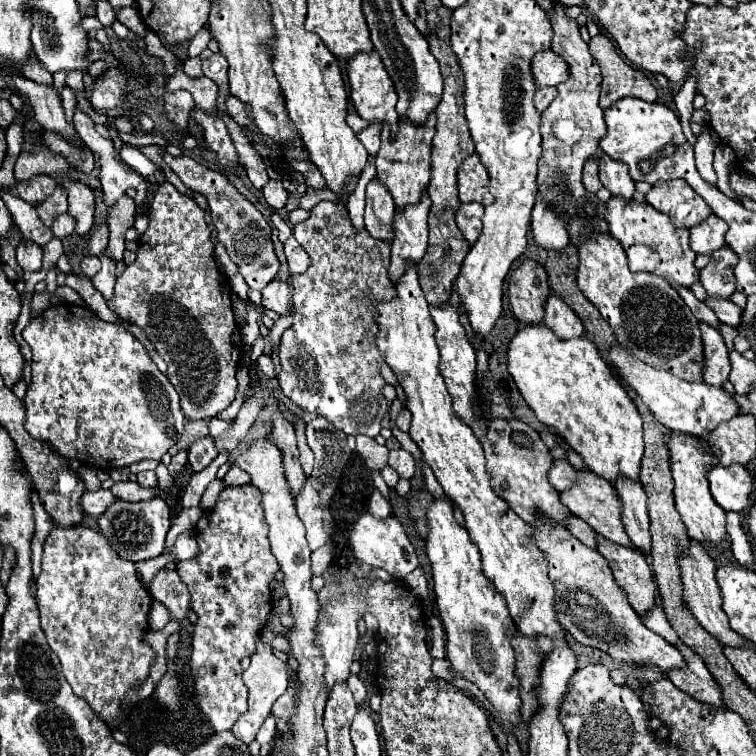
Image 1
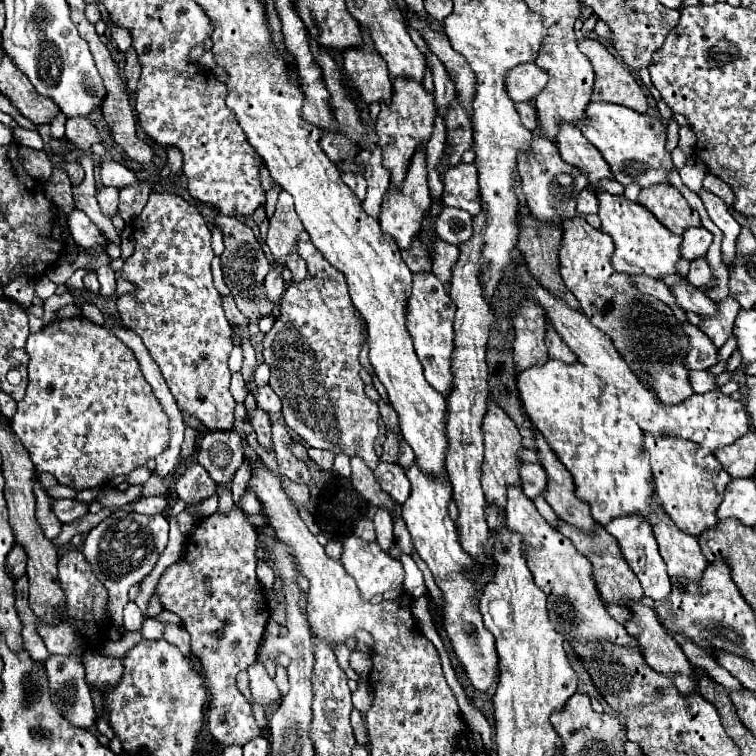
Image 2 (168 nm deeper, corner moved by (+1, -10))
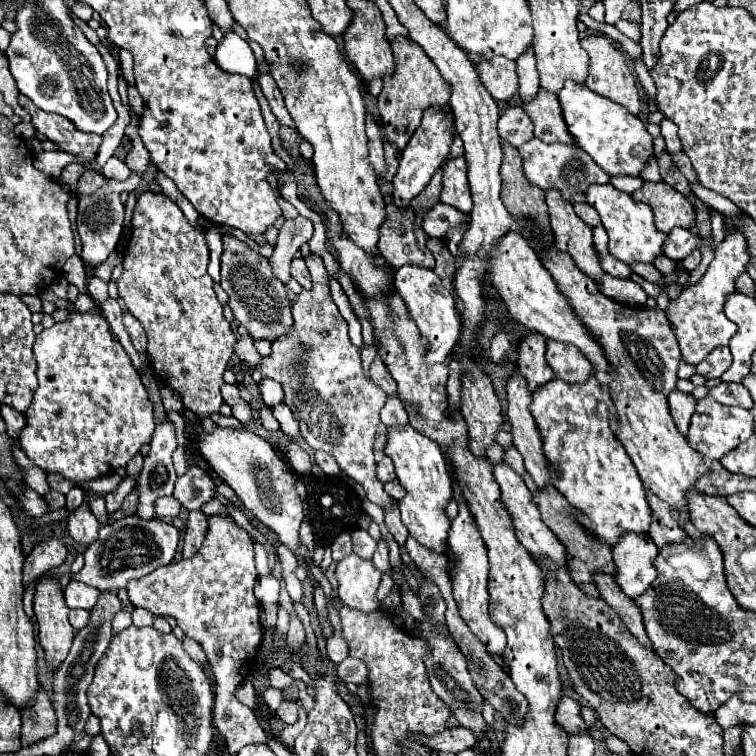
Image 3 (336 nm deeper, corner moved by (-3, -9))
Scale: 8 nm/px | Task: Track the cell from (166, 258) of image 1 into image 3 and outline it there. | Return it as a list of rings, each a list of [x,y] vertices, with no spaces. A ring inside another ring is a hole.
[[[145,191],[137,199],[137,207],[133,213],[131,239],[123,253],[123,275],[117,281],[119,297],[125,301],[131,315],[143,325],[147,335],[147,359],[161,377],[161,381],[179,391],[185,409],[211,417],[221,411],[225,403],[221,397],[223,371],[233,357],[233,347],[237,337],[223,317],[223,307],[217,301],[213,291],[213,279],[207,273],[209,263],[209,247],[205,239],[205,229],[193,227],[183,211],[163,193]]]

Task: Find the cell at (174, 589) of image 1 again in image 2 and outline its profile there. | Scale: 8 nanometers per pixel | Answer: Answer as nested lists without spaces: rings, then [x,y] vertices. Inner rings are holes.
[[[165,624],[165,640],[175,644],[181,654],[189,656],[191,648],[189,648],[189,632],[181,626],[181,624]]]

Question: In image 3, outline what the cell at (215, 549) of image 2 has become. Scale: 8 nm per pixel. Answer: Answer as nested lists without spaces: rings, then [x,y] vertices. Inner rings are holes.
[[[211,517],[203,545],[191,559],[163,565],[127,585],[129,601],[135,607],[143,607],[161,617],[173,617],[183,633],[205,649],[215,675],[213,723],[225,737],[231,755],[237,755],[249,743],[271,745],[255,713],[235,697],[237,685],[257,663],[263,639],[259,621],[261,607],[253,595],[257,581],[253,555],[253,543],[245,529],[227,517]]]

